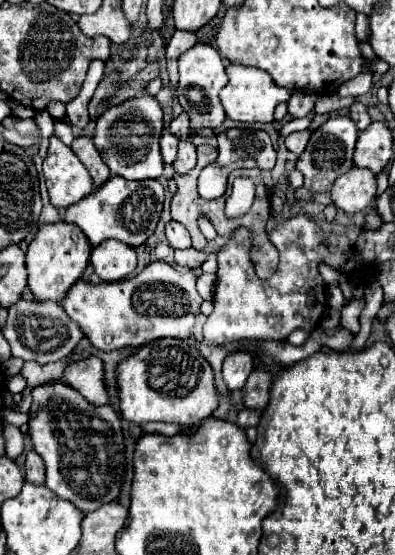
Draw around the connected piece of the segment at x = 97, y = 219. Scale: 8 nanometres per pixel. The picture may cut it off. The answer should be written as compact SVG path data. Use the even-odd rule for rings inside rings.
M110 177L100 191L90 193L76 205L66 209L64 221L78 225L96 247L106 239L124 241L130 247L140 247L154 233L164 205L164 187L158 179L128 181L124 177Z

